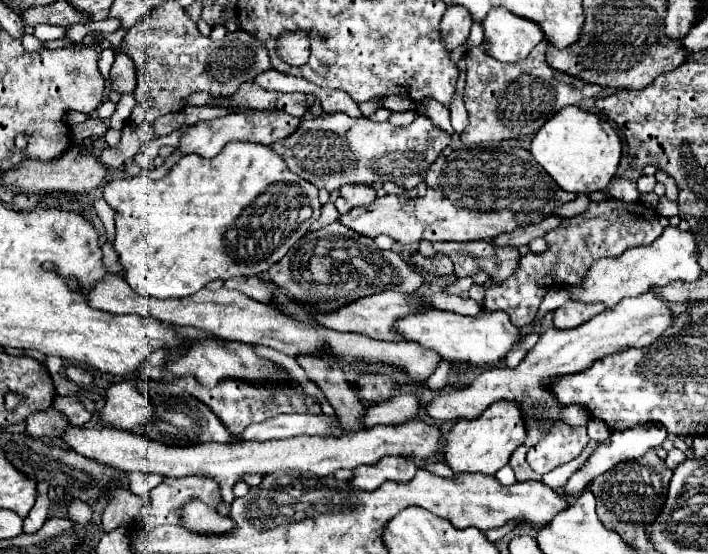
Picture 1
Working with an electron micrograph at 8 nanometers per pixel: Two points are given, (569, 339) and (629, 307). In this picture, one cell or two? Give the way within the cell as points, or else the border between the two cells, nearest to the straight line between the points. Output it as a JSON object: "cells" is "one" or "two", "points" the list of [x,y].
{"cells":"one","points":[[601,332]]}

